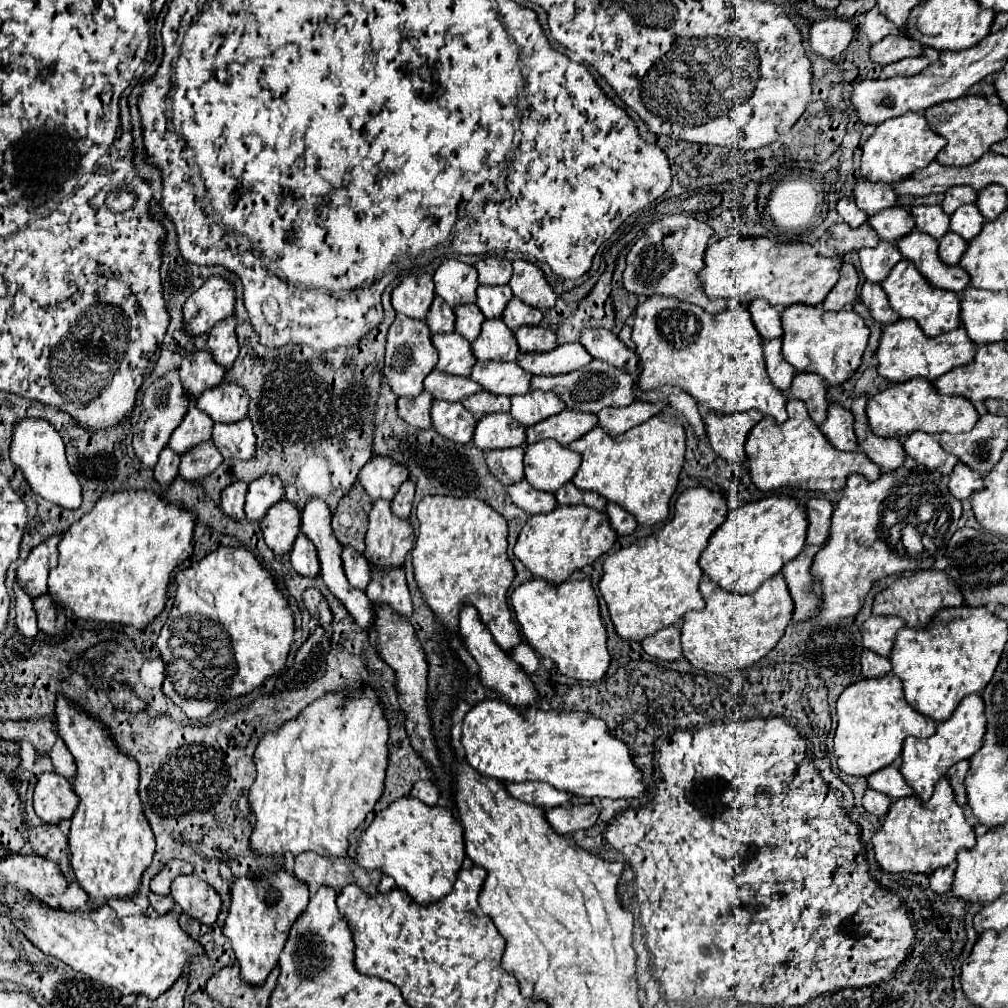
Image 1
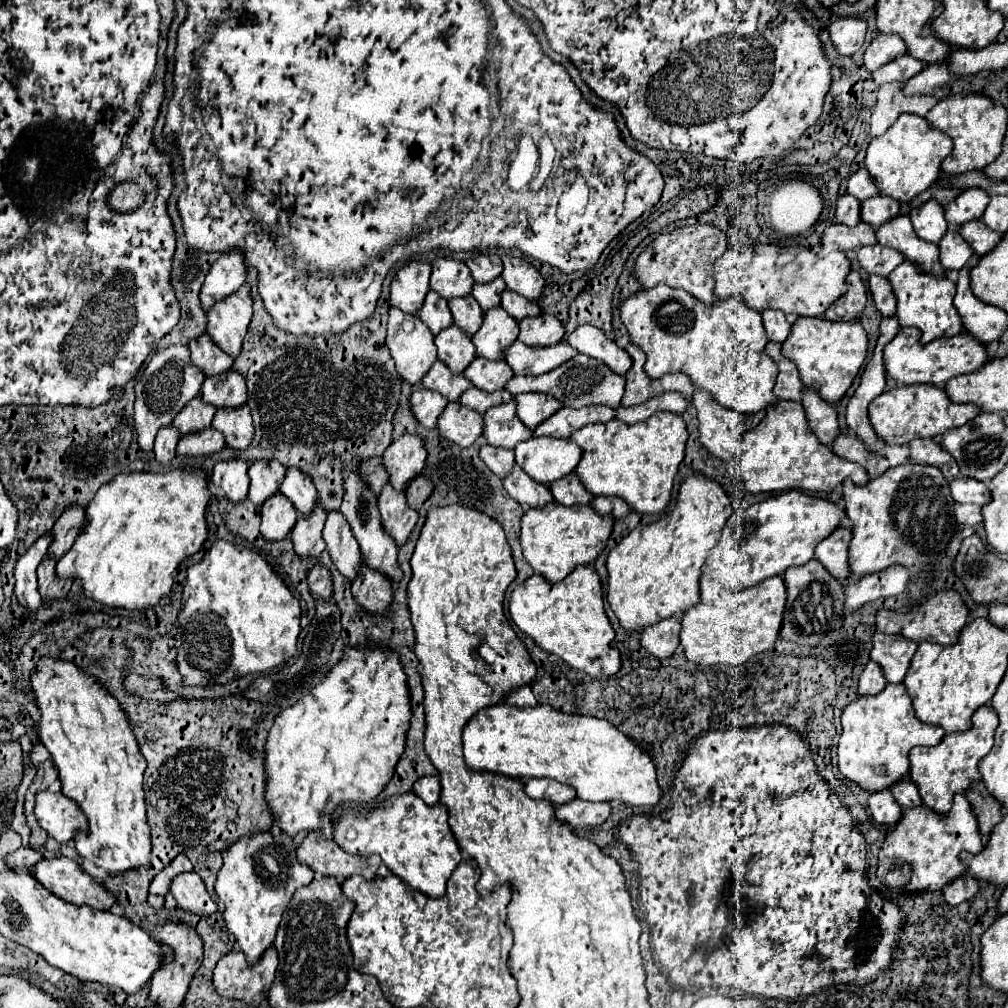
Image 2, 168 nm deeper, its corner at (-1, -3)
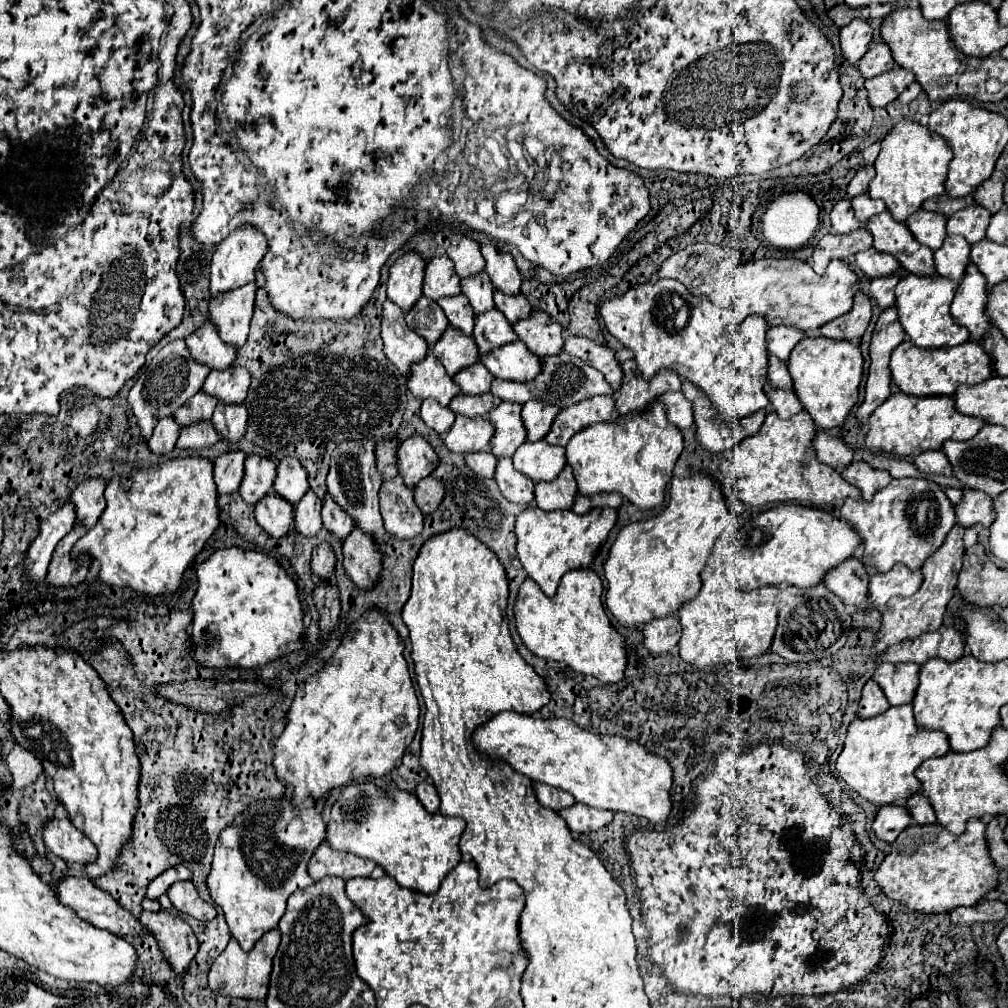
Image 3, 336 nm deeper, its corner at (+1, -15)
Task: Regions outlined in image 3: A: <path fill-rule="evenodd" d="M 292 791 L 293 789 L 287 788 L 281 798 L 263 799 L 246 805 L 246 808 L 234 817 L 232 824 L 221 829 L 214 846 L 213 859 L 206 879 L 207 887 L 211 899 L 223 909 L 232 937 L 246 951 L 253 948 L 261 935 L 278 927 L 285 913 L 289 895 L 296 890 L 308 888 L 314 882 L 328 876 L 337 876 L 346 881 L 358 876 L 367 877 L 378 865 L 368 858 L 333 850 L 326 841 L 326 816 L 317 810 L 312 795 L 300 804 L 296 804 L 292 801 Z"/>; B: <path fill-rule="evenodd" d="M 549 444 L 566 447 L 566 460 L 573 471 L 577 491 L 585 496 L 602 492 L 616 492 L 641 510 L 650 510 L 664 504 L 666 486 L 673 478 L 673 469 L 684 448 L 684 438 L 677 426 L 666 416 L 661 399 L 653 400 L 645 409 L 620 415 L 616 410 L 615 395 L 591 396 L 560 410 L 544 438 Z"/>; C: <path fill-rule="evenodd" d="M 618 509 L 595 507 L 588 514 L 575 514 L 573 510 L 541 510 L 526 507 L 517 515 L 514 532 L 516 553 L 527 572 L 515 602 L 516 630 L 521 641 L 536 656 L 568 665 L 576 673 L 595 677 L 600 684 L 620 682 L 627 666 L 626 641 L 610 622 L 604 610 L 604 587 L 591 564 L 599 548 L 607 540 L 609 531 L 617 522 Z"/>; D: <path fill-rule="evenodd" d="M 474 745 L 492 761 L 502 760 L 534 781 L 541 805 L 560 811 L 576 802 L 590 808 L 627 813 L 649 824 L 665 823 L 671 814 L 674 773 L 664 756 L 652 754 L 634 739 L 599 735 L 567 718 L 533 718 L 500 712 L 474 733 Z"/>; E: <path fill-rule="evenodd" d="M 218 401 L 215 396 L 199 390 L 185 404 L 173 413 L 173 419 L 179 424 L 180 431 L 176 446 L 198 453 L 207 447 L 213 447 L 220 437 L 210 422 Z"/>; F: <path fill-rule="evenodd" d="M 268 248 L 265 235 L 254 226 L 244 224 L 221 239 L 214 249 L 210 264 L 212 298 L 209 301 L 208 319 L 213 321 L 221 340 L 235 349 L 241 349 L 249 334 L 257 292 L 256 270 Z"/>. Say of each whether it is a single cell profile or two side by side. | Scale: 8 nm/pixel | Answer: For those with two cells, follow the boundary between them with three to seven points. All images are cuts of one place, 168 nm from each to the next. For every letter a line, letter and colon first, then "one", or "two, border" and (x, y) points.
A: two, border (325, 841), (316, 848), (307, 862), (307, 873), (314, 881)
B: two, border (619, 414), (610, 422), (593, 422), (578, 430), (566, 442), (566, 446)
C: two, border (589, 567), (569, 569), (561, 577), (552, 595), (543, 592), (528, 577)
D: two, border (534, 783), (544, 782), (559, 787), (567, 791), (576, 801)
E: two, border (209, 420), (193, 421), (180, 427)
F: two, border (254, 281), (249, 281), (236, 288), (220, 291), (212, 296)

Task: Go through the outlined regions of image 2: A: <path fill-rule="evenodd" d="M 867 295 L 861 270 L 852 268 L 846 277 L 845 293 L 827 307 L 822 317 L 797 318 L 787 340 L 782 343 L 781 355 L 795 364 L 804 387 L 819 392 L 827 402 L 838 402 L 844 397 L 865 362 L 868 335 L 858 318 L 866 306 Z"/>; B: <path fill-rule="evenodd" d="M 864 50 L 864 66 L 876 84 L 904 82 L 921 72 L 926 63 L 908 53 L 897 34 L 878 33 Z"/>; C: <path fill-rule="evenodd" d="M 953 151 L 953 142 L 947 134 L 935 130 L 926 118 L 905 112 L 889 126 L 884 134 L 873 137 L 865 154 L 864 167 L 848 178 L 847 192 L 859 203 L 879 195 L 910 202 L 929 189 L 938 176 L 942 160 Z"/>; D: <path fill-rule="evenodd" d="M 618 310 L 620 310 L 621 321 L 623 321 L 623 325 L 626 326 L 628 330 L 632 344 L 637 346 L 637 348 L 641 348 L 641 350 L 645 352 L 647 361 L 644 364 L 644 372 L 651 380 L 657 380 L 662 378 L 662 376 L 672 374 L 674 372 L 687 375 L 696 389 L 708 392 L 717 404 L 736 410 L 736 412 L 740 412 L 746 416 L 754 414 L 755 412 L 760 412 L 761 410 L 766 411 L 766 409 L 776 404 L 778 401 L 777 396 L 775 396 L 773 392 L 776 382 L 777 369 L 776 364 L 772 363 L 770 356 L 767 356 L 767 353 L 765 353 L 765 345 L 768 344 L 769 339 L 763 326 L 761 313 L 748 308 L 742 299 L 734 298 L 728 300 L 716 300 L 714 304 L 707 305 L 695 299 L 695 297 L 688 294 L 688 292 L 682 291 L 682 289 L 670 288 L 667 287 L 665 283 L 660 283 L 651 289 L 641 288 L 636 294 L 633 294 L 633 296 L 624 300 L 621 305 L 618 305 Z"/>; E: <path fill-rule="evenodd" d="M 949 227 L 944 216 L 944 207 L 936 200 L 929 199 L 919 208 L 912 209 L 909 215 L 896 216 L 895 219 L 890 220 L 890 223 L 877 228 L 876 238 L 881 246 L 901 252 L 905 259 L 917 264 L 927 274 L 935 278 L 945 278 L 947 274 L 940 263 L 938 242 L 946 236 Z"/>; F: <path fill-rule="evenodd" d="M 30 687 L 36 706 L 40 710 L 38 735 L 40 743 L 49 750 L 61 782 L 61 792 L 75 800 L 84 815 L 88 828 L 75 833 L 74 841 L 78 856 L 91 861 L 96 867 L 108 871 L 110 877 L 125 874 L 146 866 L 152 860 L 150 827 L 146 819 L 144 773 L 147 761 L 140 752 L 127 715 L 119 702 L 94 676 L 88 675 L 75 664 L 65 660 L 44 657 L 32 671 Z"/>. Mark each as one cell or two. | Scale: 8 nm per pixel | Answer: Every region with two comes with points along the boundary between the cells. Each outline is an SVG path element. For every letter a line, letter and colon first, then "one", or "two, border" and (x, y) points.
A: two, border (822, 316), (834, 320), (857, 319)
B: two, border (908, 53), (891, 59), (871, 72)
C: two, border (864, 166), (872, 180), (880, 194)
D: one
E: two, border (909, 215), (908, 218), (915, 234), (927, 242), (937, 243)
F: one

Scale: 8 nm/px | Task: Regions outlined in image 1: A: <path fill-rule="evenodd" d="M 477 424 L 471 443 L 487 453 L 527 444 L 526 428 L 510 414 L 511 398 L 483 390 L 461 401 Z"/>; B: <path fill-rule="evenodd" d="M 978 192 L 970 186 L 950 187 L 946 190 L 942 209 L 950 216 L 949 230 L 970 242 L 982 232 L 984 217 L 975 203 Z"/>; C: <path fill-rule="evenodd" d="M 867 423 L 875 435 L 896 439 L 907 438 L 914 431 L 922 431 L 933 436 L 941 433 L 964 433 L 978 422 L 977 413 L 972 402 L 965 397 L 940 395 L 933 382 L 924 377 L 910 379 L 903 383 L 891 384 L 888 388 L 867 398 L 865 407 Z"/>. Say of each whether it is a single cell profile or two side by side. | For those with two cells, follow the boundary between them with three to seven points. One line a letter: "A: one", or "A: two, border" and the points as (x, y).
A: two, border (508, 412), (489, 412), (483, 414), (477, 420)
B: two, border (974, 203), (962, 204), (950, 216)
C: one

